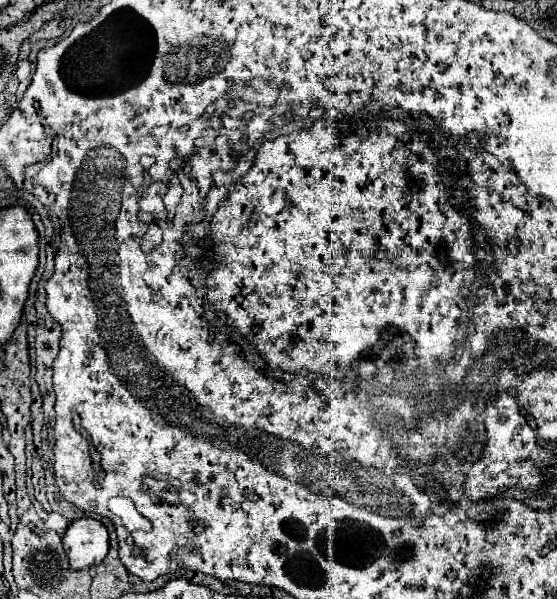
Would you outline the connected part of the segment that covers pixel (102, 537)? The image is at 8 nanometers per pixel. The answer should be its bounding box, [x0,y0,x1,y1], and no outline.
[63,519,109,569]

